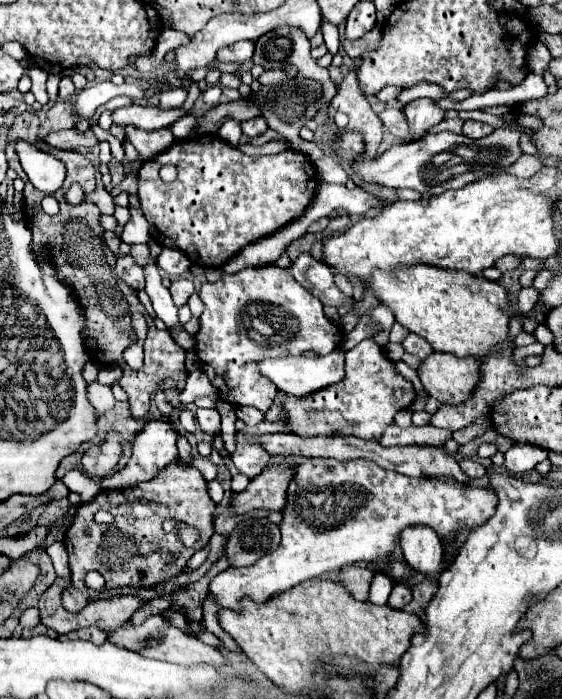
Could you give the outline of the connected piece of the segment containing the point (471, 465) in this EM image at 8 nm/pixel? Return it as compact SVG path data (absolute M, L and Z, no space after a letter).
M463 458L463 460L459 460L459 466L461 466L461 470L469 476L469 478L481 478L481 476L485 476L485 468L483 468L483 464L479 464L479 462L475 462L475 460L469 460L469 458Z

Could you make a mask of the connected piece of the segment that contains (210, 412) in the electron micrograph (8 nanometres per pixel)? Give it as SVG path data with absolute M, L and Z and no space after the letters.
M197 408L195 420L197 420L201 432L205 432L209 436L217 436L217 430L219 430L219 412L215 408Z

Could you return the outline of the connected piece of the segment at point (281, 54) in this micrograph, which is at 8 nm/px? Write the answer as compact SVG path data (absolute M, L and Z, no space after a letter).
M275 28L273 32L267 32L265 36L261 36L261 38L255 42L253 64L263 66L265 70L273 70L273 68L281 68L281 70L283 70L283 68L287 68L287 66L293 66L301 76L321 82L323 94L319 102L319 113L326 111L328 103L332 100L333 96L335 96L335 92L337 92L335 84L333 84L331 78L329 78L327 68L321 68L321 66L311 58L309 40L307 40L307 36L305 36L299 28Z

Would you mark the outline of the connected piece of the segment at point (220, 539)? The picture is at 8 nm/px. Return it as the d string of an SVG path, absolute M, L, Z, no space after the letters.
M213 534L211 536L211 540L209 540L209 556L207 556L207 560L209 562L217 562L221 556L223 556L223 542L225 542L225 536L223 534Z

